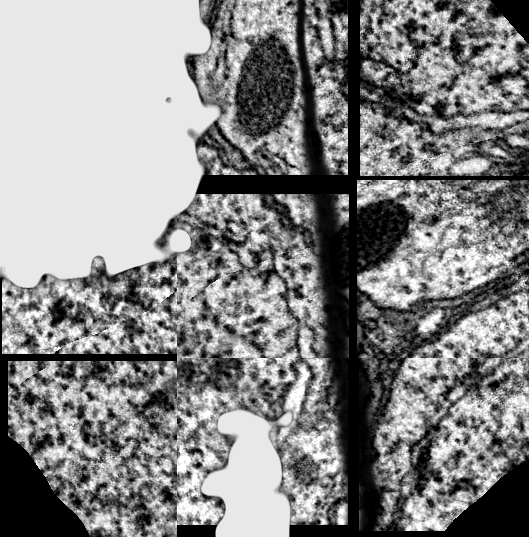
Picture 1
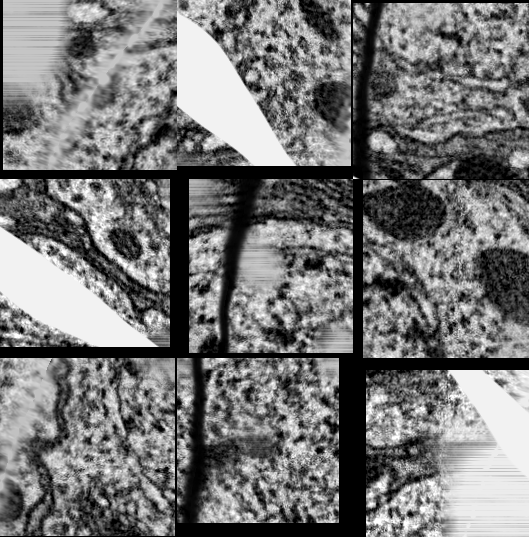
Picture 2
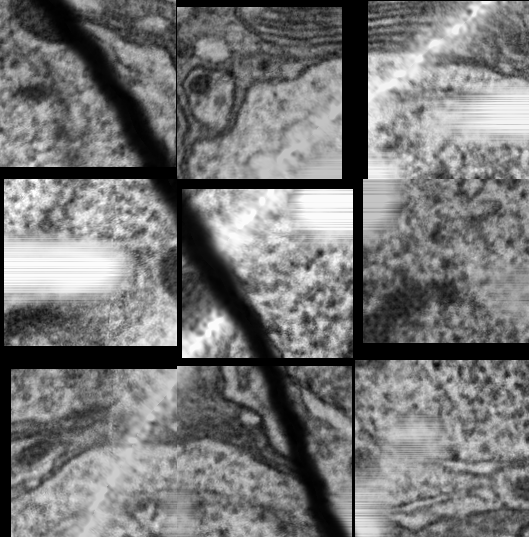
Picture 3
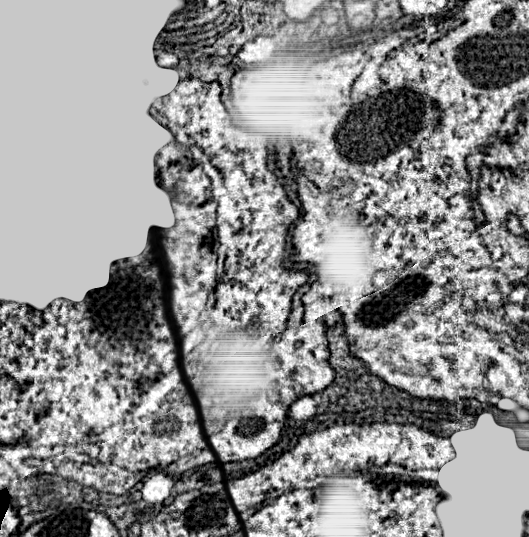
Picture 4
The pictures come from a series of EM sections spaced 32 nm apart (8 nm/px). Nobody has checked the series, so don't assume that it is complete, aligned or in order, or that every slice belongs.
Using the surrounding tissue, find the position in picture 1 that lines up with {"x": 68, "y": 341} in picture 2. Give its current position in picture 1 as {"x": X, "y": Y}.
{"x": 417, "y": 430}

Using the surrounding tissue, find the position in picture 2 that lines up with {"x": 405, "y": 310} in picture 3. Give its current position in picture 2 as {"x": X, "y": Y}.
{"x": 221, "y": 460}

